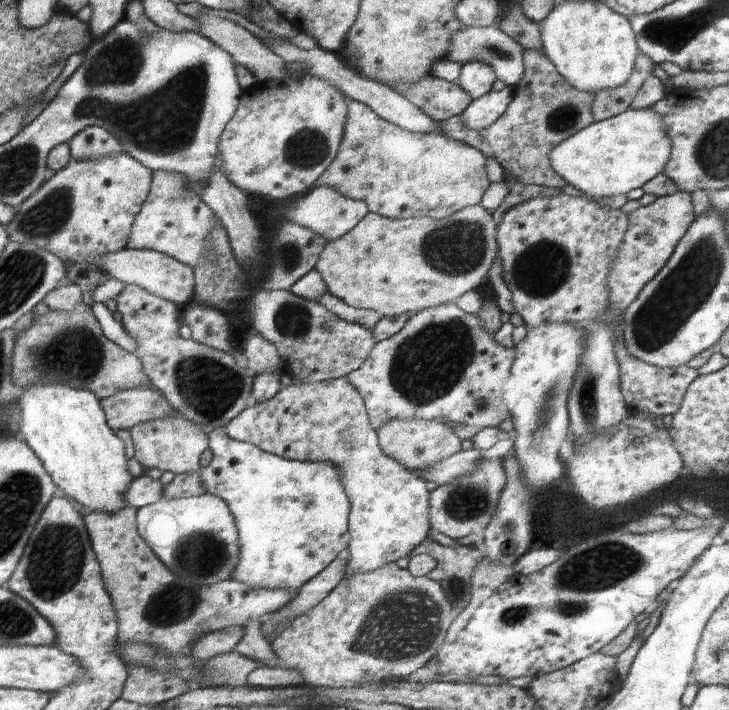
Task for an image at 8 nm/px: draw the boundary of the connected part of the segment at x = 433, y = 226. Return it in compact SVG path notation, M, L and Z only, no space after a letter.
M481 205L466 207L442 220L426 217L390 219L368 212L350 232L327 242L315 270L322 276L327 293L348 306L374 310L382 318L455 303L466 292L477 291L487 280L496 254L499 254L496 222L493 214Z

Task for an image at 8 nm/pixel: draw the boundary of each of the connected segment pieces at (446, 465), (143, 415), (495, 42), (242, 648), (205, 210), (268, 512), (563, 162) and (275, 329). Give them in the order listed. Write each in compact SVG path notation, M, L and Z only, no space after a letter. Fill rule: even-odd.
M460 450L456 454L452 454L450 458L432 464L430 468L424 468L419 472L419 476L424 478L425 482L432 482L432 484L444 485L449 484L454 478L466 476L470 472L474 472L476 464L480 460L484 460L482 450Z
M132 388L100 400L107 424L114 431L130 431L136 424L170 418L181 418L167 400L153 388Z
M462 26L460 32L452 36L452 44L446 52L446 58L452 63L461 66L468 62L482 62L488 64L494 70L497 80L506 84L506 87L514 87L522 74L524 74L523 52L525 51L518 42L507 36L499 26Z
M246 622L242 626L242 630L244 630L244 636L236 644L235 652L254 660L256 664L260 664L261 661L262 666L272 668L272 666L280 664L276 652L272 649L271 642L264 638L264 634L260 630L260 622Z
M152 171L152 182L143 211L138 213L131 228L128 249L150 250L166 254L178 262L190 267L204 262L208 252L208 234L214 226L215 214L196 192L190 192L186 186L187 178L178 172Z
M225 427L216 428L208 434L209 449L214 458L197 472L198 480L206 493L224 500L234 516L240 560L232 572L232 579L251 588L284 588L296 593L332 560L346 553L350 541L350 502L340 480L340 470L334 464L287 460L263 452L258 446L233 440Z
M648 108L628 109L613 118L594 121L574 132L550 150L548 160L552 170L564 182L595 199L626 195L631 190L641 188L656 174L662 173L671 149L662 116L656 116Z
M255 288L246 301L250 305L253 329L276 346L283 386L295 383L316 383L347 376L358 370L377 345L372 330L346 322L320 302L308 301L286 290Z

